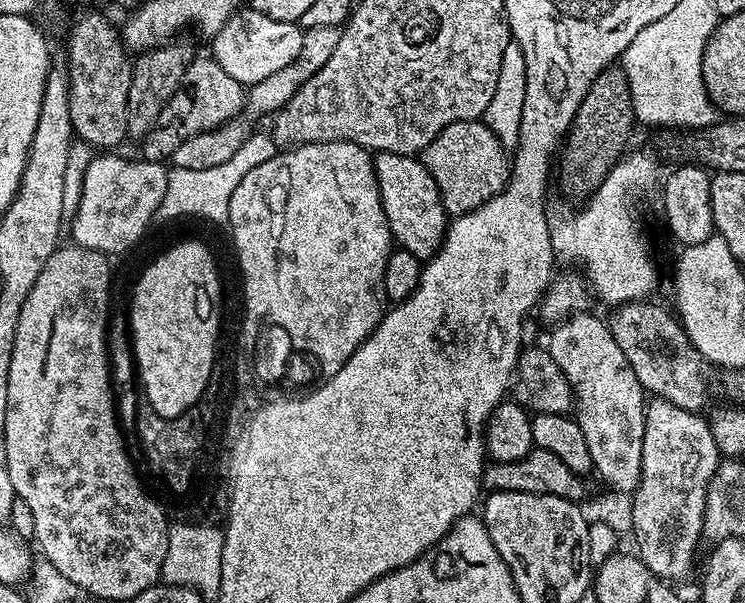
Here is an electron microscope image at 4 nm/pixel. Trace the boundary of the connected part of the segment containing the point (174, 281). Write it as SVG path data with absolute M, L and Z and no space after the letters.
M194 238L188 240L185 244L176 244L169 252L164 252L144 273L140 276L140 281L136 284L136 289L132 292L132 348L136 351L136 368L140 371L140 380L144 383L144 396L148 401L147 407L161 408L165 415L171 415L172 412L181 412L181 409L187 408L190 403L197 398L204 385L204 379L208 373L208 367L211 365L211 351L214 331L214 273L212 272L212 263L206 258L204 248L200 245L200 240Z

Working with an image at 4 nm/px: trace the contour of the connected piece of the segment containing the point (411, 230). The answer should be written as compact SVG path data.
M378 152L375 153L374 163L382 210L386 210L386 222L392 231L393 241L417 260L431 260L444 241L450 217L445 211L438 186L426 170L423 159L393 152Z

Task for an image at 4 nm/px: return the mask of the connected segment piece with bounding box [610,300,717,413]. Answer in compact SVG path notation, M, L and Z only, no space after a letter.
M635 300L613 311L616 313L610 319L610 327L614 342L618 342L622 354L626 354L626 362L630 362L630 370L634 370L634 378L638 378L645 393L674 402L674 406L682 406L682 410L703 413L712 396L717 373L713 365L698 354L679 319L669 309L668 313L662 305L652 303Z

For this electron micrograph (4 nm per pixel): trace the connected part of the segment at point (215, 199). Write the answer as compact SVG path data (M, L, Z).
M253 131L238 146L238 154L230 158L230 162L223 162L220 166L211 167L210 170L194 170L173 167L168 173L166 182L166 194L160 203L159 219L176 220L179 216L201 216L204 220L227 221L226 205L230 201L230 194L234 194L238 182L254 170L254 166L262 166L262 162L270 162L270 158L276 156L278 149L267 131Z

